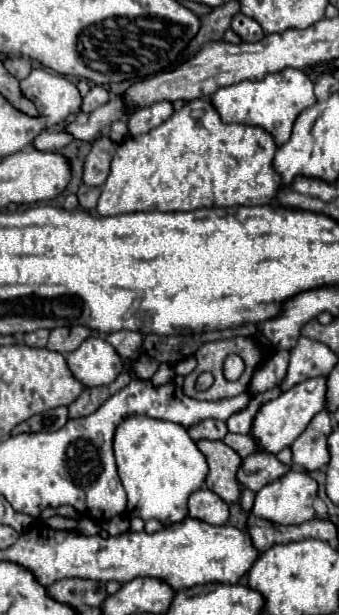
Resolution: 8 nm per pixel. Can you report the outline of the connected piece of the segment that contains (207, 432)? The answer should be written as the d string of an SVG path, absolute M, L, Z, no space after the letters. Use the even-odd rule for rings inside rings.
M214 418L202 420L202 422L198 422L198 424L188 428L188 436L192 440L202 440L202 438L206 438L206 440L220 440L220 438L224 438L226 432L228 432L226 424L222 420L214 420Z

